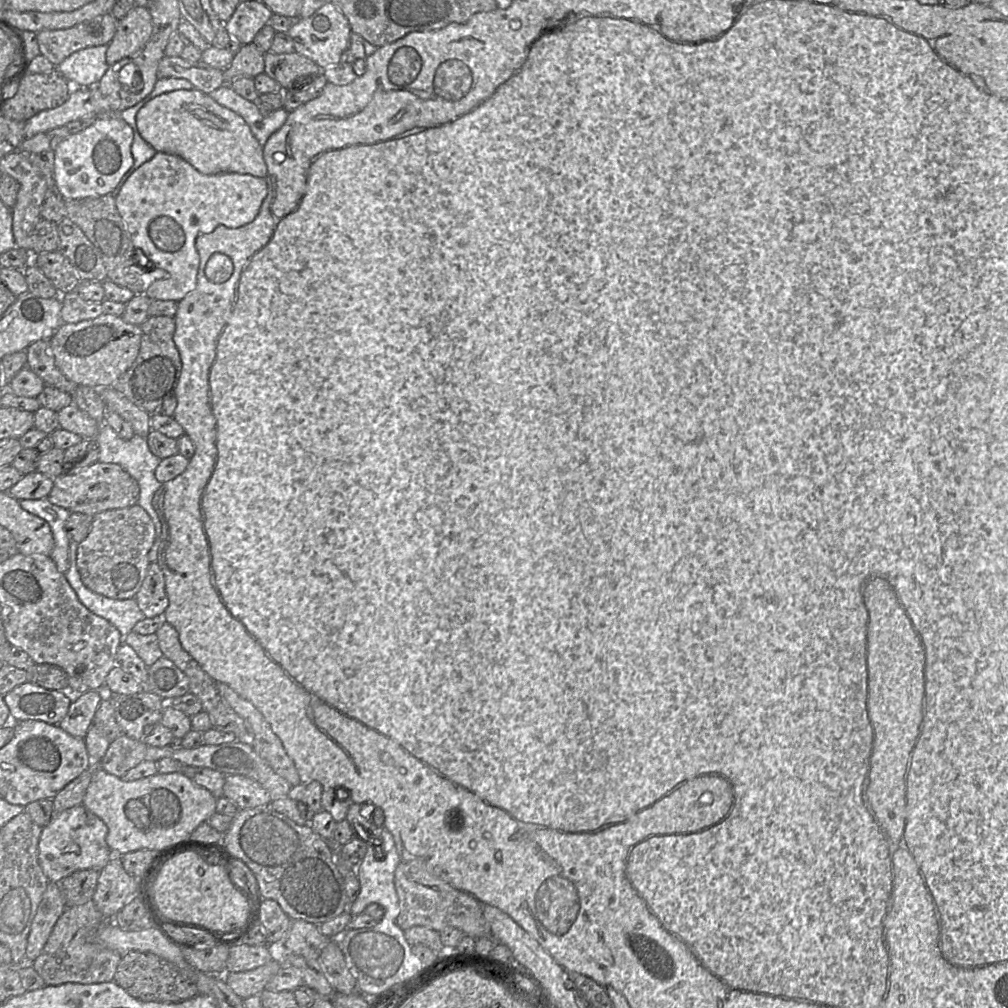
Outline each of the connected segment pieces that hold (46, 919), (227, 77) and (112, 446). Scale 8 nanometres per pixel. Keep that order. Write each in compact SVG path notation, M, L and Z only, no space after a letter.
M49 882L31 923L25 952L26 962L33 962L40 955L65 910L65 901L57 884Z
M253 43L242 45L234 55L230 66L223 70L223 77L226 83L241 77L251 77L264 73L264 53Z
M102 424L95 441L99 447L97 462L118 464L129 473L138 482L140 488L137 505L141 506L149 514L155 525L160 524L158 515L152 506L152 498L162 485L155 477L155 470L161 459L150 451L146 437L134 435L131 439L124 440L111 427Z

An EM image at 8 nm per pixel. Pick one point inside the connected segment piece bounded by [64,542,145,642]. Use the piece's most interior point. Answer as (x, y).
(123, 614)

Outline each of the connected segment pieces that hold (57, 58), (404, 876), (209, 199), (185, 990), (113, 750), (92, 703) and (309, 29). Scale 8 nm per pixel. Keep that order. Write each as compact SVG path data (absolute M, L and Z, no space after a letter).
M105 14L71 28L40 31L36 34L40 54L57 66L76 51L108 45L118 21L112 14Z
M401 860L394 872L394 885L400 908L396 923L403 931L413 926L424 926L438 932L454 927L474 939L492 938L491 928L482 914L482 904L485 903L432 875L418 861Z
M157 152L136 169L125 181L115 197L116 207L135 248L141 249L154 268L168 273L168 277L153 282L146 296L157 300L179 302L196 288L200 257L195 247L196 238L211 233L218 226L239 228L252 222L267 195L265 178L248 174L220 173L205 175L182 158Z
M133 951L122 956L113 982L143 1002L178 1003L199 995L198 972L194 967L182 969L153 953Z
M122 735L110 742L99 768L107 773L122 777L128 770L145 760L148 745Z
M97 691L73 695L64 719L58 724L68 734L84 738L92 725L94 714L102 698Z
M330 1L308 18L298 18L287 34L291 37L296 53L303 55L322 69L337 65L350 46L352 30L342 11Z

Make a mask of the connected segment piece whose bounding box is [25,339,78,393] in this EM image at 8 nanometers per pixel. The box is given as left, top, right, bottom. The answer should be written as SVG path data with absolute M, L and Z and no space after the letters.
M49 339L32 343L25 352L27 355L26 367L39 376L46 386L68 393L72 393L77 388L78 384L68 380L56 366L50 350Z

